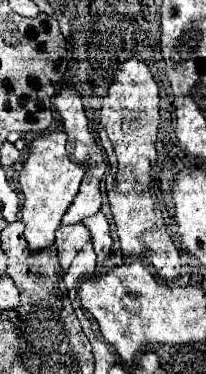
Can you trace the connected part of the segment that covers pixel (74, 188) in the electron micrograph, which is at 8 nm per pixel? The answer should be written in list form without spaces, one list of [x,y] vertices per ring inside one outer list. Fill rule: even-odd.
[[[62,130],[40,134],[30,142],[18,182],[24,194],[20,220],[26,224],[26,240],[32,250],[42,250],[54,244],[54,232],[60,226],[66,208],[78,194],[82,176],[84,168],[80,164],[74,164],[66,154],[66,134]]]

